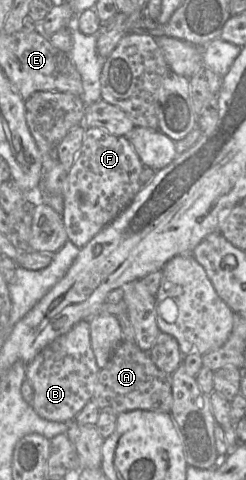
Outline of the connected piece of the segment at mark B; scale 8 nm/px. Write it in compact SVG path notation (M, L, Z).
M82 320L26 365L26 380L34 390L34 411L49 421L69 423L74 420L93 398L99 370L91 346L89 320Z

